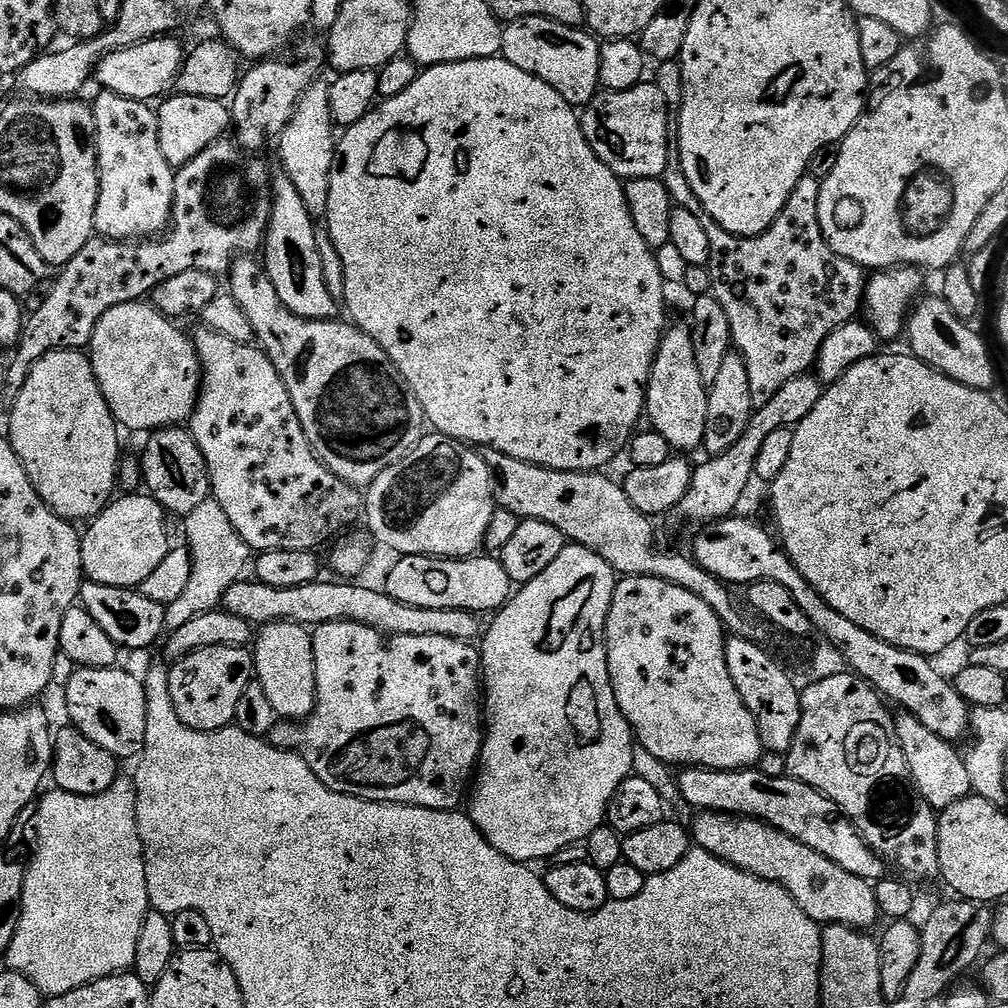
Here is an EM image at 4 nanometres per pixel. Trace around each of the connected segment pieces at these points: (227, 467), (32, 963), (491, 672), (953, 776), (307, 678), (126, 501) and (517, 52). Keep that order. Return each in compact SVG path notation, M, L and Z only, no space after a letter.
M203 326L197 328L197 332L193 331L191 337L192 345L196 347L196 353L200 359L202 379L200 381L200 399L196 401L196 408L192 412L190 431L198 450L202 450L202 458L206 458L206 466L212 483L211 499L216 500L218 506L222 506L222 511L230 518L234 530L238 530L242 542L246 542L249 550L256 554L261 552L281 552L282 550L311 552L320 550L320 547L327 540L329 542L335 541L341 534L347 533L353 527L351 524L359 516L361 519L362 513L366 508L365 497L362 495L361 489L354 488L342 478L338 478L338 474L334 474L316 457L315 450L310 446L310 442L302 430L302 422L294 410L294 402L290 402L290 394L286 390L286 382L282 382L274 362L270 362L270 358L259 347L252 344L230 342L230 338L222 338L222 334L214 334L214 330Z
M117 778L110 790L106 790L102 794L94 794L93 796L79 796L78 794L70 794L59 790L45 791L39 797L38 808L40 804L40 841L36 844L36 853L32 856L32 861L27 861L24 870L24 885L22 886L22 902L20 903L20 921L18 922L18 930L14 934L14 942L10 942L8 947L8 955L6 957L7 967L11 971L22 974L26 978L30 978L30 982L34 982L34 986L40 991L41 997L51 998L61 996L62 994L70 994L70 990L78 990L82 986L86 986L90 982L94 982L98 978L106 978L112 976L115 972L127 972L136 963L136 947L138 946L138 934L142 931L142 922L146 922L150 905L148 902L148 891L146 890L146 862L144 861L144 843L138 834L138 818L136 817L136 786L131 779Z
M565 543L562 554L538 574L528 584L523 585L513 595L512 599L491 617L492 625L487 626L483 633L478 651L482 665L482 716L486 721L484 745L480 748L478 771L474 776L474 783L470 788L470 800L472 796L472 809L470 815L476 824L476 829L506 858L521 862L533 862L542 860L548 862L552 856L558 854L571 844L584 844L588 836L594 834L599 827L606 824L608 807L614 798L614 790L622 786L626 777L633 775L632 763L636 760L637 745L634 743L632 728L626 722L618 702L614 698L614 686L610 682L610 670L608 669L608 615L610 614L610 602L614 598L614 590L618 583L618 573L608 565L594 550L584 548L581 544Z
M903 710L897 711L894 716L896 722L896 737L902 746L902 754L906 758L906 766L912 775L912 781L916 783L916 788L922 794L924 801L930 805L933 810L943 810L954 806L954 802L958 802L962 798L966 798L972 792L972 783L970 782L970 774L966 770L966 762L963 755L958 751L955 743L938 738L938 734L926 730L926 726L922 726L922 722L918 722L918 718L914 718L912 713Z
M276 620L265 624L254 636L254 676L266 690L270 706L284 722L303 722L316 705L316 671L312 632L303 624Z
M124 495L128 496L113 499L85 527L88 529L83 529L80 542L82 566L85 577L102 586L139 589L140 584L158 570L162 558L168 553L170 541L168 528L164 525L166 513L152 496Z
M522 18L503 25L503 59L509 60L518 70L542 78L546 86L554 86L562 98L573 106L586 106L601 91L600 45L601 41L584 28L562 26L550 18Z

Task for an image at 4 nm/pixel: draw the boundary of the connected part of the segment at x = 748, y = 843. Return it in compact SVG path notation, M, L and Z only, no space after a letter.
M700 812L697 817L690 824L690 836L695 847L714 854L714 858L722 858L738 870L746 870L758 878L782 886L817 924L846 924L850 928L868 930L875 920L881 919L876 889L869 881L846 874L842 866L818 854L818 850L810 850L810 846L790 838L790 834L782 834L782 830L760 820L751 820L749 816Z

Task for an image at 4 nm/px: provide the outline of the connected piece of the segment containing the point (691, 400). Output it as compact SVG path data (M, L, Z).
M669 327L660 339L660 349L656 351L656 361L646 385L646 416L652 419L651 431L662 434L677 453L689 454L704 443L707 409L708 385L702 382L698 362L694 362L691 327Z

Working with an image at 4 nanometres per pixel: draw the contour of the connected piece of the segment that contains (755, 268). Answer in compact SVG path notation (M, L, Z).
M669 147L668 169L662 177L664 185L672 196L673 205L690 210L690 214L702 222L706 234L710 234L712 257L707 267L712 276L710 292L718 302L722 302L722 310L726 310L726 318L730 318L735 351L743 356L746 374L750 374L753 409L761 408L770 402L770 398L774 398L774 394L778 394L778 390L782 390L782 386L786 386L786 382L790 382L790 378L811 373L822 350L822 342L826 342L826 338L834 334L838 326L848 324L861 315L866 272L859 264L839 256L826 242L818 222L820 181L810 174L803 176L798 186L794 186L794 194L790 194L786 206L765 232L757 236L735 236L722 230L722 226L718 226L718 222L704 212L702 202L698 202L690 182L686 182L686 174L681 166L679 147Z

